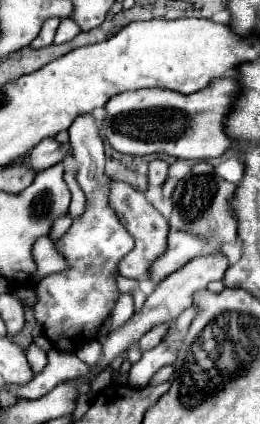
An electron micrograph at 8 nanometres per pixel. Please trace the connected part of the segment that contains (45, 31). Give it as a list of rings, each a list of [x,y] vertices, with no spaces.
[[[48,19],[48,21],[42,25],[40,35],[32,41],[32,47],[34,47],[34,49],[42,49],[42,47],[52,45],[52,39],[54,39],[54,35],[56,35],[58,23],[60,23],[60,19]]]

